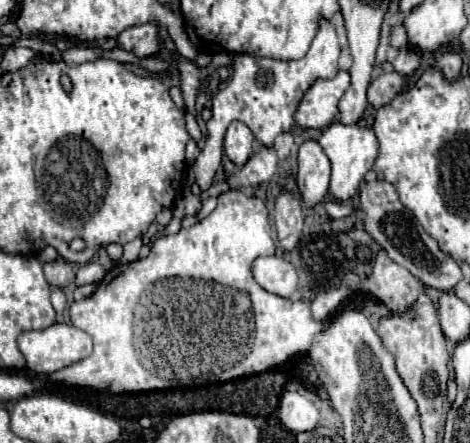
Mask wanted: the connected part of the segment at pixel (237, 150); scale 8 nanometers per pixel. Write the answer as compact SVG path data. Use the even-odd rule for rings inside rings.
M233 122L225 134L225 154L237 166L243 166L251 156L253 132L243 122Z

